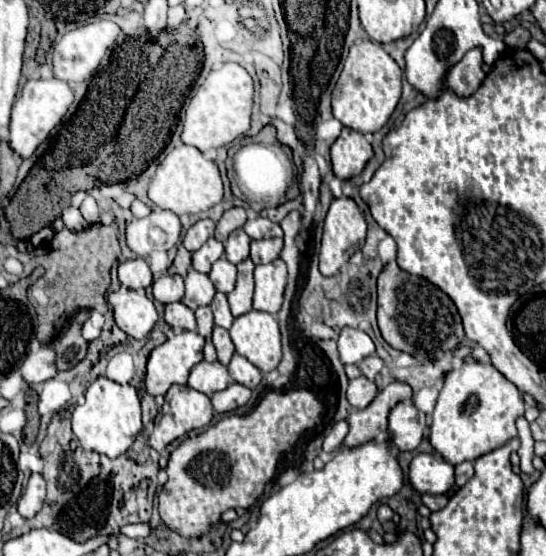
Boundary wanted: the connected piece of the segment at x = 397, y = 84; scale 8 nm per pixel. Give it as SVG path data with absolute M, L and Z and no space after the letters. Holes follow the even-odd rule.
M358 41L350 47L344 71L332 91L332 113L348 129L360 133L376 133L382 129L398 105L402 93L402 69L382 49L380 43ZM390 61L390 63L382 63Z

